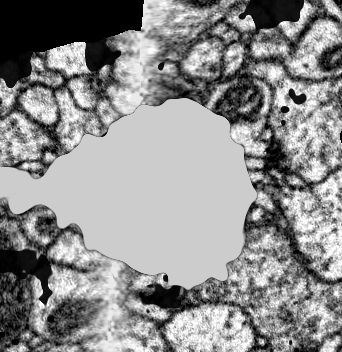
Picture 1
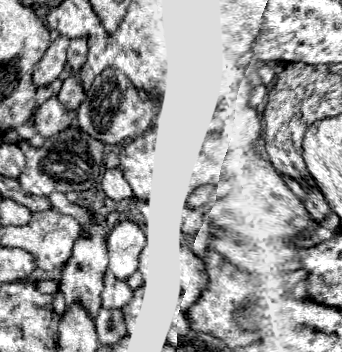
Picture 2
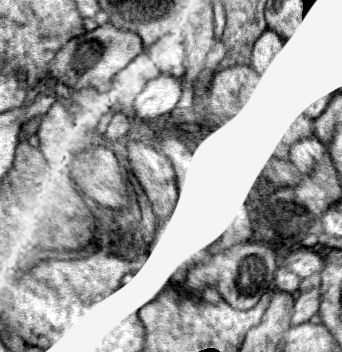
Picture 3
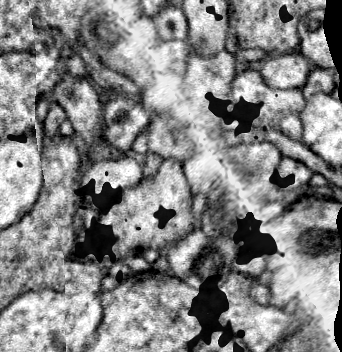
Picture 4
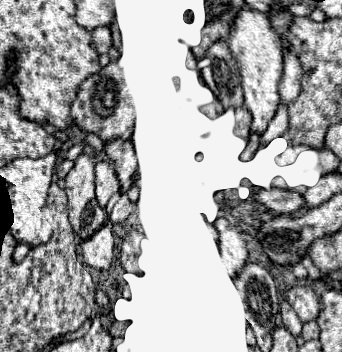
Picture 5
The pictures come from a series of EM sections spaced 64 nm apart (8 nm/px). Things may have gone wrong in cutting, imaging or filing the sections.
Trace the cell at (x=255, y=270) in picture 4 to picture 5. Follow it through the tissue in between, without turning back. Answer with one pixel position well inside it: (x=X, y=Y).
(x=291, y=321)

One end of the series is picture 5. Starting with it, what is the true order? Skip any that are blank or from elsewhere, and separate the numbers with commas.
5, 3, 1, 2, 4

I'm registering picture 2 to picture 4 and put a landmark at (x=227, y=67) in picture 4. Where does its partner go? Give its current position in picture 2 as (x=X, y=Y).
(x=67, y=275)

